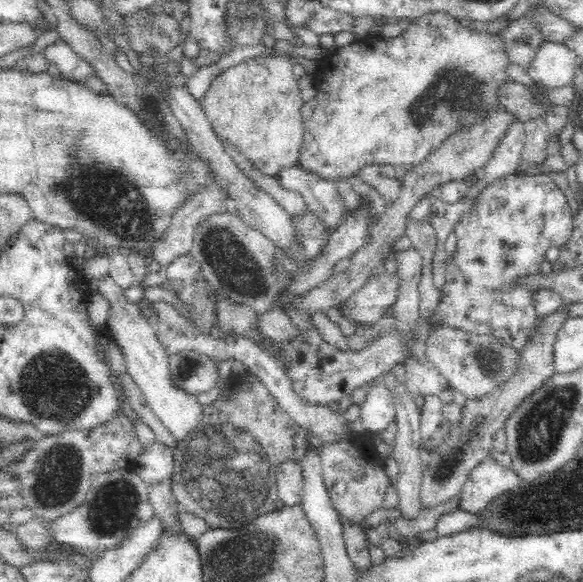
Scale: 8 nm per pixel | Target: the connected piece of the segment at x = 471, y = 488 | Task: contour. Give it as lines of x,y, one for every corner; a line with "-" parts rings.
485,457
469,474
460,492
460,508
476,513
501,492
519,484
513,467
502,466
495,458

